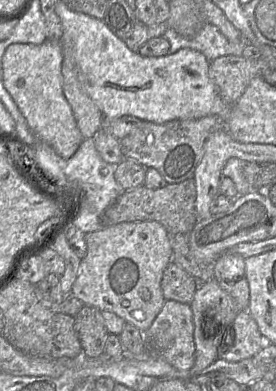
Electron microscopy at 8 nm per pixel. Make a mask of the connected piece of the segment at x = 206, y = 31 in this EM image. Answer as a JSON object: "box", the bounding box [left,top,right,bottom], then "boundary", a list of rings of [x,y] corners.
{"box":[163,22,247,62],"boundary":[[[205,22],[192,38],[185,38],[172,28],[168,28],[163,37],[170,43],[170,54],[182,48],[191,48],[203,53],[210,62],[221,56],[240,56],[244,45],[247,44],[242,36],[240,43],[232,43],[214,24],[208,22]]]}

